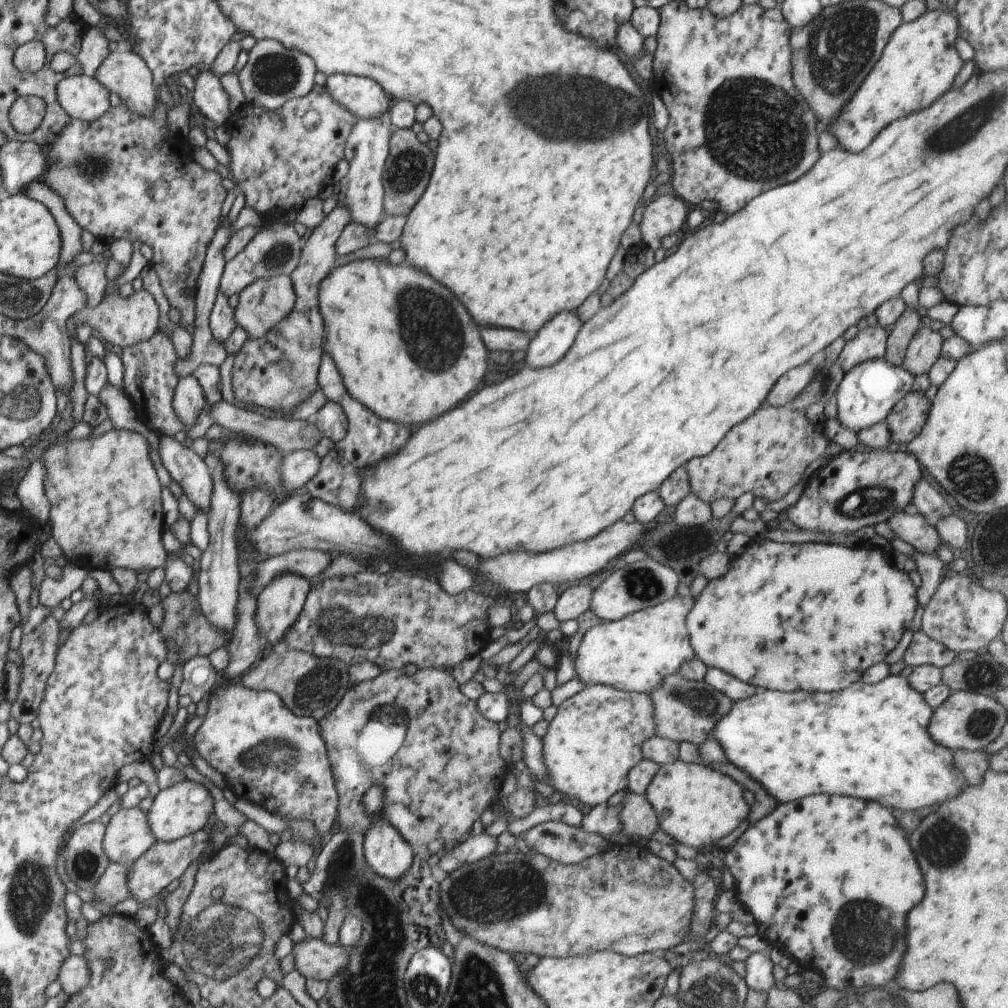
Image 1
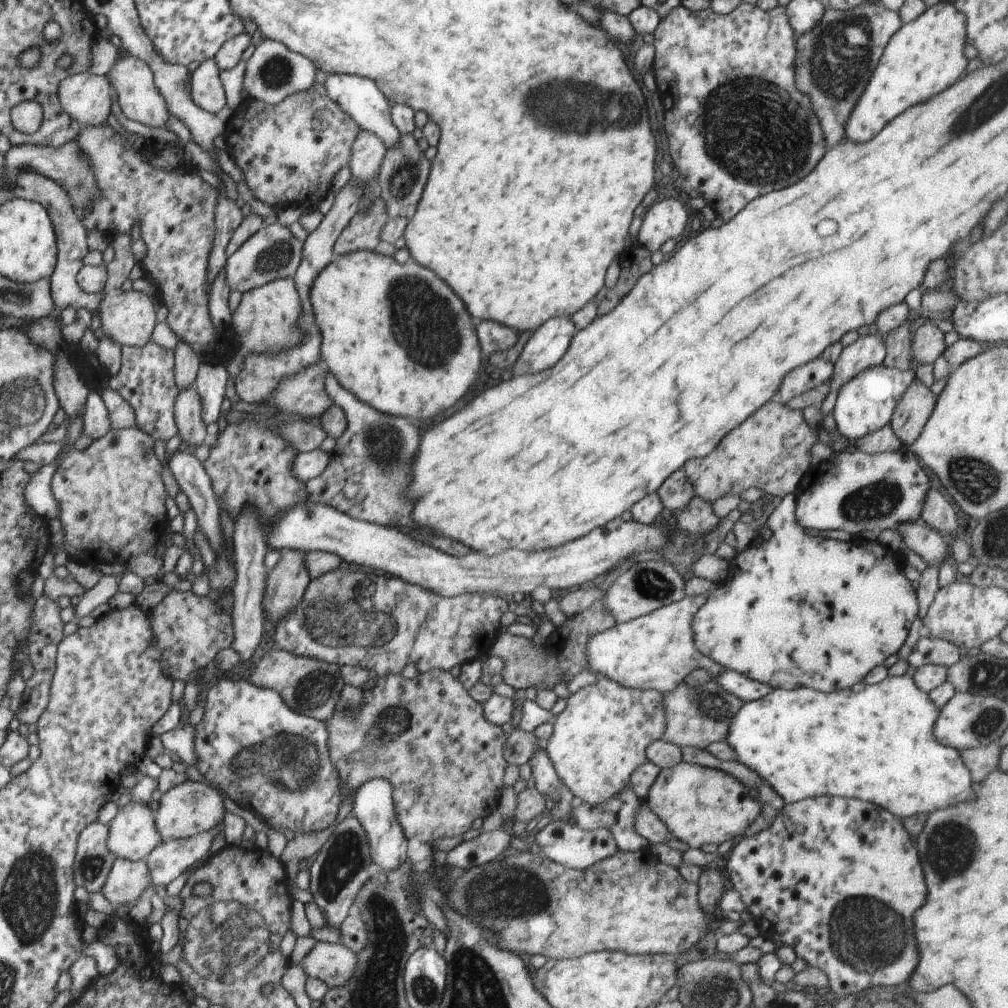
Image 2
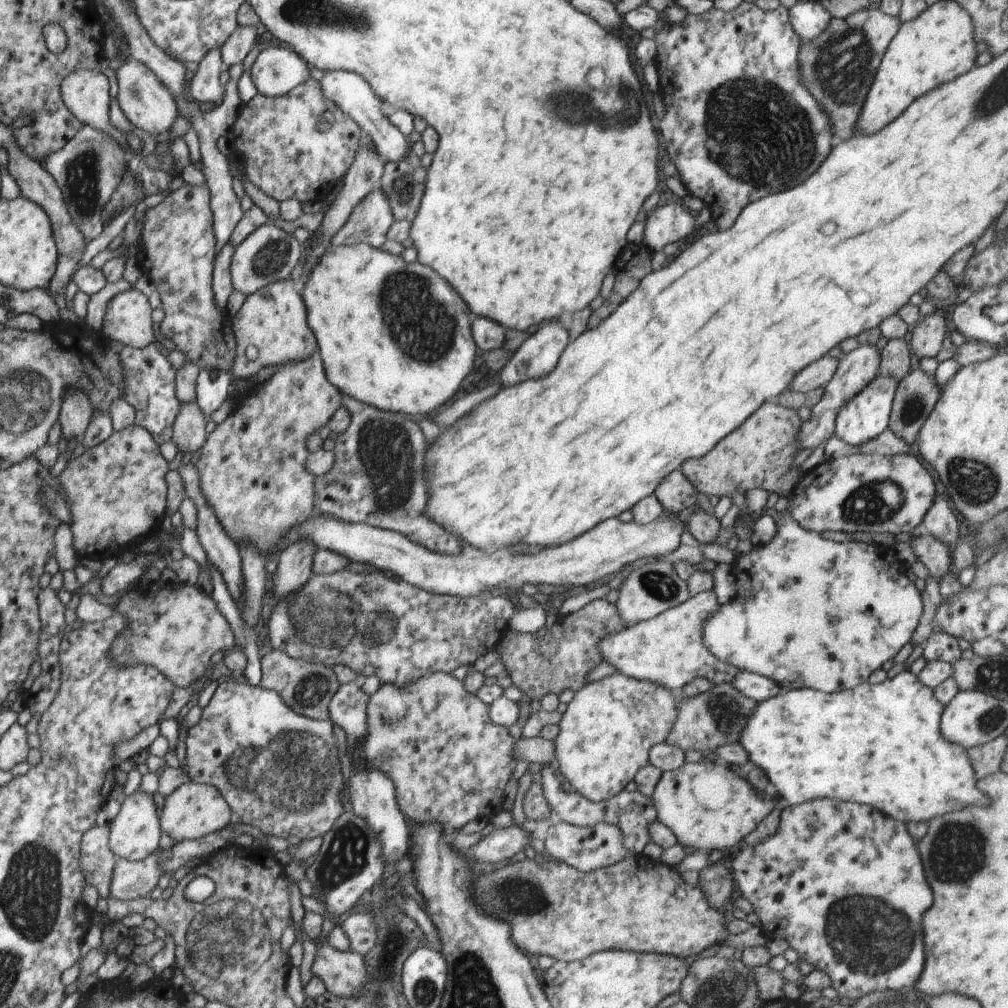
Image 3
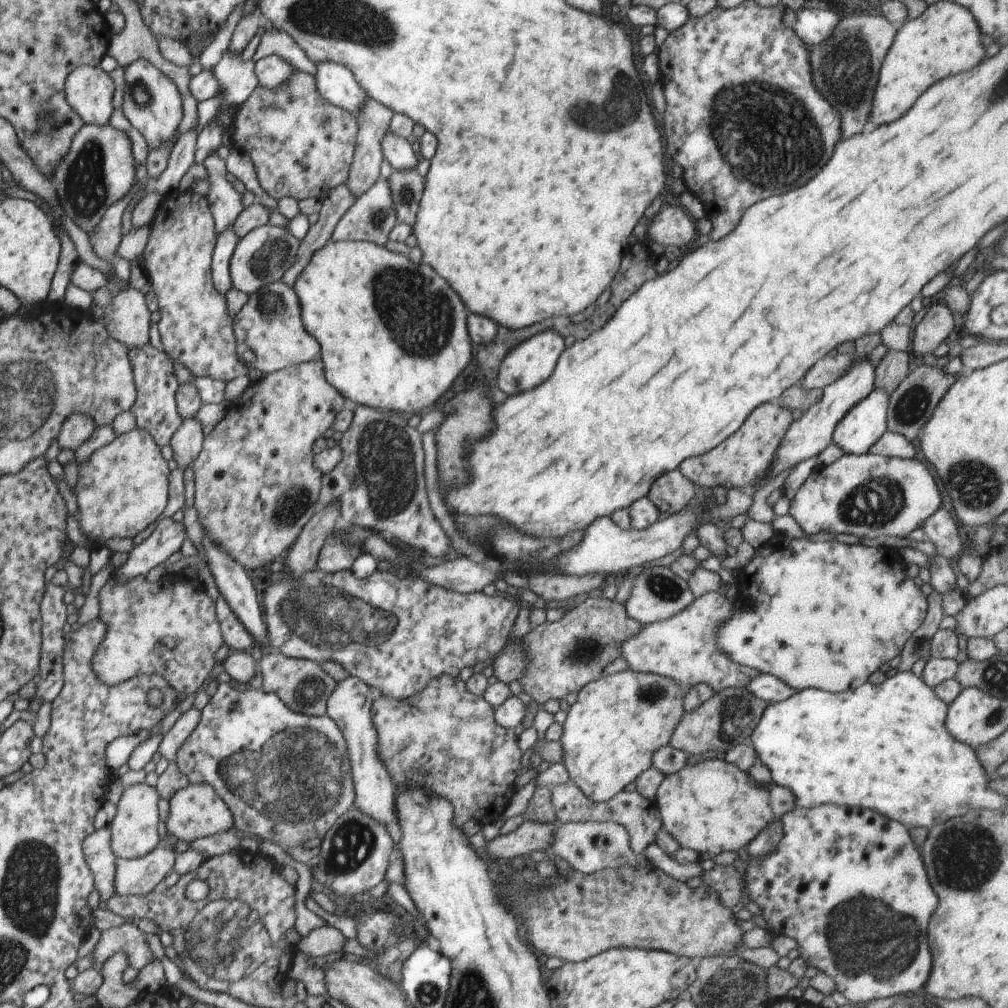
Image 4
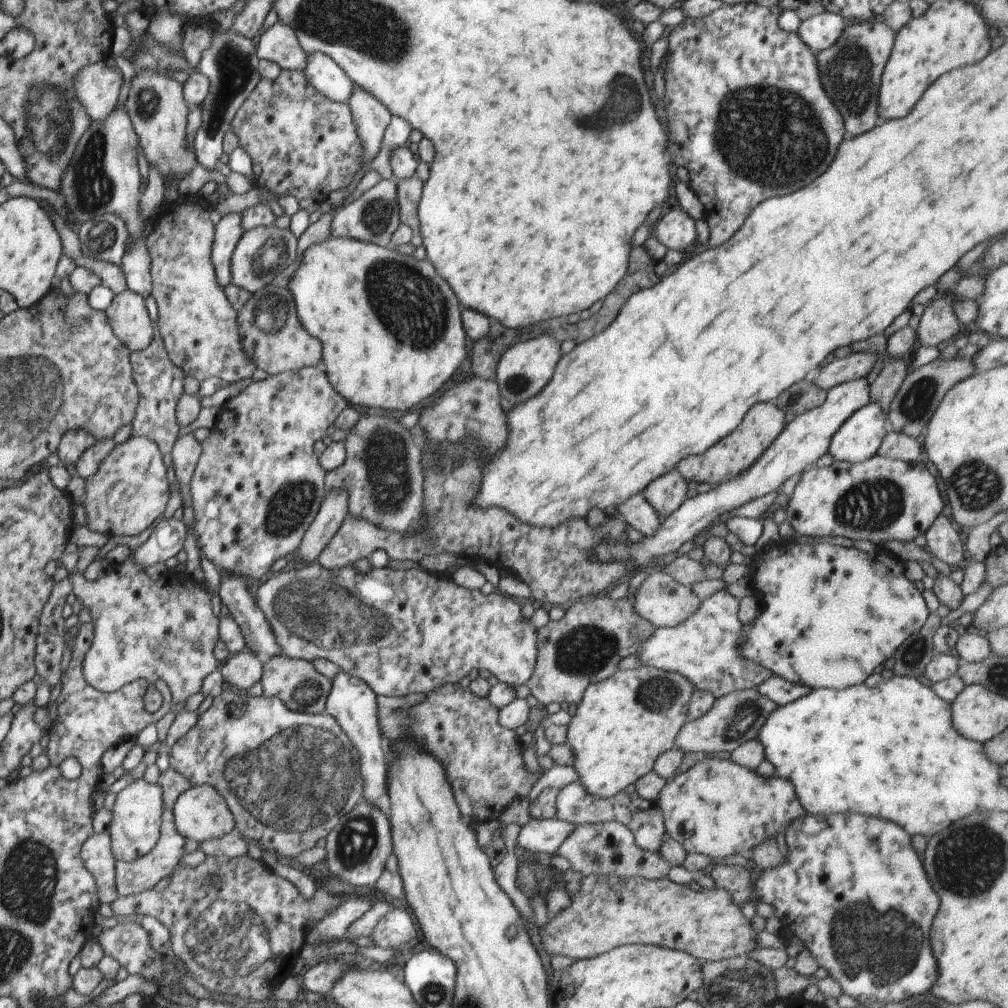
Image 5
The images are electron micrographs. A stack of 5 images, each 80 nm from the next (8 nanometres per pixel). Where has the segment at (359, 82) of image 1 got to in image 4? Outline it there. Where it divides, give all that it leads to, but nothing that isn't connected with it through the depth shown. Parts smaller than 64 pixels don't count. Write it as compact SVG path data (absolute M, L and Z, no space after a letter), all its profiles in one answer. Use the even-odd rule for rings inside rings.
M322 63L316 66L316 85L321 96L332 105L357 115L368 94L358 84L356 76L340 64ZM386 130L382 142L380 142L384 159L391 165L393 170L415 170L419 164L417 154L412 150L412 144Z

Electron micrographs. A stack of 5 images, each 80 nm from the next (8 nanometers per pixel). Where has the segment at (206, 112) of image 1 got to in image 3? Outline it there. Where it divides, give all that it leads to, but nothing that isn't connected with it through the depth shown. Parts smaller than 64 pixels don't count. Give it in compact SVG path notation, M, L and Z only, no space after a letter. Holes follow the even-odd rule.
M214 48L199 63L194 78L190 80L191 99L198 103L209 103L218 108L222 104L226 88L220 82L224 70L220 48Z

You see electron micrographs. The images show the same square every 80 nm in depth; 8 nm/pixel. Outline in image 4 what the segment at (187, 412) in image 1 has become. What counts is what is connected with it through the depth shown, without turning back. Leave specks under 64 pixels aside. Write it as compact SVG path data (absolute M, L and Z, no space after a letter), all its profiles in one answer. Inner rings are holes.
M194 416L186 418L169 444L174 451L173 459L176 460L176 466L180 466L182 470L188 468L194 462L194 458L201 455L202 440L204 436L200 424L194 420Z

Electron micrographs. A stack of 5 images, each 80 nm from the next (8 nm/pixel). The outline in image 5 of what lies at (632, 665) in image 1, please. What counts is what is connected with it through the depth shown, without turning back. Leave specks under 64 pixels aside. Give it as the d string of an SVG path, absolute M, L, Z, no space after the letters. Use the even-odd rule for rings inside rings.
M720 590L700 602L700 607L678 626L656 627L636 652L641 666L682 674L697 690L708 690L715 698L730 692L756 689L772 672L744 656L738 650L742 622L738 619L739 599Z

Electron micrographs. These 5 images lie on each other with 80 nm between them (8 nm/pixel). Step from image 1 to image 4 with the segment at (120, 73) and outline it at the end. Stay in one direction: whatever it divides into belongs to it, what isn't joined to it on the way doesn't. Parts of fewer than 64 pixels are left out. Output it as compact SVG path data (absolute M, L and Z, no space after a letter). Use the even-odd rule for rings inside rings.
M142 58L124 68L124 78L122 111L130 124L146 139L148 149L159 149L168 140L174 140L183 117L182 100L176 84Z

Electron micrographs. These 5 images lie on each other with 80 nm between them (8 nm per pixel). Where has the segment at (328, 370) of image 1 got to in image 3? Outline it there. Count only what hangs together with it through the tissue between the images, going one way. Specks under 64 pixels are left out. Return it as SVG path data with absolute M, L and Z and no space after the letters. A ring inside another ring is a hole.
M342 394L341 406L345 406L350 414L350 426L334 438L335 462L332 468L314 480L313 504L316 512L341 518L344 522L396 530L410 542L440 554L460 553L462 548L457 537L424 516L428 504L424 476L424 434L418 424L406 414L378 410L346 394Z

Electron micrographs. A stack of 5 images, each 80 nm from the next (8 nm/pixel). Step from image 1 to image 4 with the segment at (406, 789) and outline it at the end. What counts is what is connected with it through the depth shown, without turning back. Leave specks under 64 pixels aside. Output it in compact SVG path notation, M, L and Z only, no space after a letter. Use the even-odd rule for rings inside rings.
M447 675L438 676L433 679L426 689L421 692L416 692L409 698L393 698L386 696L386 694L377 694L374 702L372 702L372 722L376 728L378 736L378 756L384 761L388 762L388 768L392 782L396 780L396 786L416 786L416 784L426 784L428 788L432 788L432 794L440 794L444 796L442 800L448 800L450 806L454 808L454 824L458 828L462 828L470 819L479 821L483 826L491 824L503 817L503 811L506 809L510 798L513 798L516 792L514 780L522 773L521 759L523 753L520 751L517 736L513 729L506 729L496 724L494 720L493 707L484 700L483 696L475 696L468 691L466 684L459 677L452 677Z

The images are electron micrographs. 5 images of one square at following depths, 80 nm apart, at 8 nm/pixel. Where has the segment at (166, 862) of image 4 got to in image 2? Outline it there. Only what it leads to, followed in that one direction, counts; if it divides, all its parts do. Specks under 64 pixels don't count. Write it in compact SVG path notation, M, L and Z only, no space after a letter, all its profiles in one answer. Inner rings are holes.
M117 858L102 886L102 894L114 908L134 904L150 888L150 872L146 861L128 861Z

